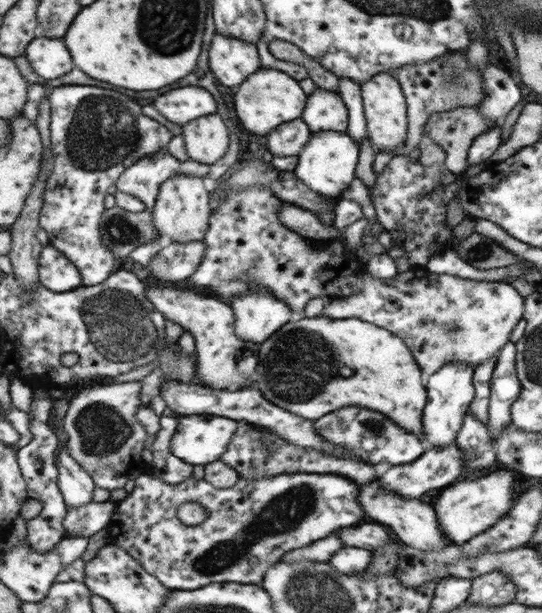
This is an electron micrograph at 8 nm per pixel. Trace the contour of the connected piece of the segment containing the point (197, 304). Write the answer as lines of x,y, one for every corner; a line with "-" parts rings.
147,281
147,297
157,311
188,331
194,339
194,358
197,362
196,380
202,386
220,390
236,390
252,381
254,367
257,365
258,345
237,337
234,330
232,308
222,304
216,298
202,296
190,288
174,288

